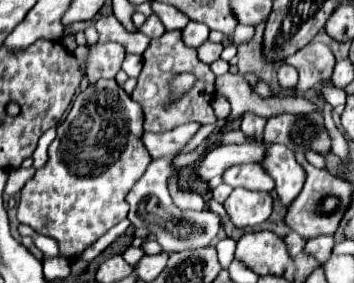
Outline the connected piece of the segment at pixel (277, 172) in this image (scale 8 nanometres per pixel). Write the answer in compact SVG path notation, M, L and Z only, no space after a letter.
M271 144L267 146L267 150L271 152L271 156L267 156L263 166L275 180L275 194L279 202L289 208L289 204L299 196L305 184L305 170L295 160L295 154L289 148L283 148L283 144Z

